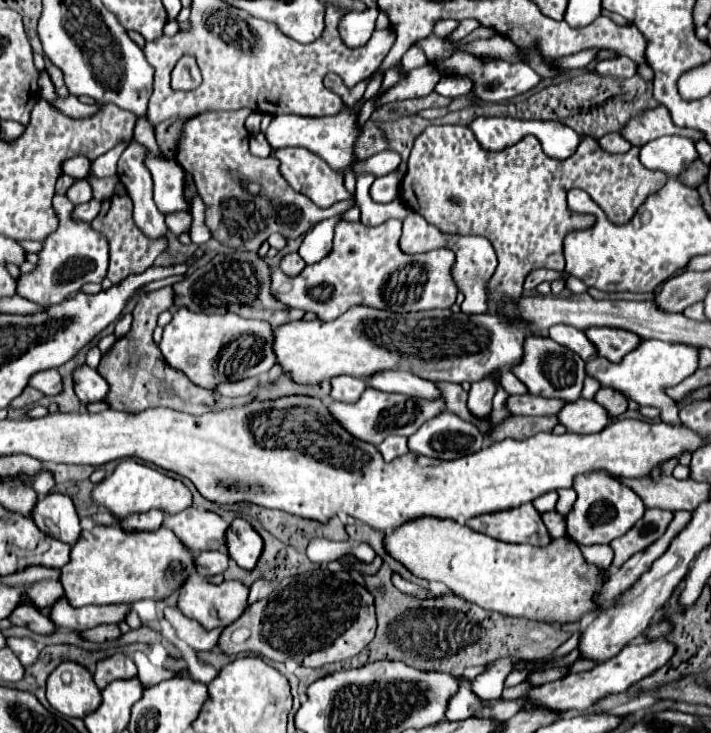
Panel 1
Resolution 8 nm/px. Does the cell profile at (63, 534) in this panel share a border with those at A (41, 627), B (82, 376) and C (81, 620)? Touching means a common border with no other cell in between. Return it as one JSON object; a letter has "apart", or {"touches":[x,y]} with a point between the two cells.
{"A":"apart","B":"apart","C":"apart"}

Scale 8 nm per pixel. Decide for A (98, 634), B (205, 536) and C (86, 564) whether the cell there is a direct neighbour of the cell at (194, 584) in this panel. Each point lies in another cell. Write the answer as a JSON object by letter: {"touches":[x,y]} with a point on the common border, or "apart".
{"A":"apart","B":"apart","C":{"touches":[186,580]}}

